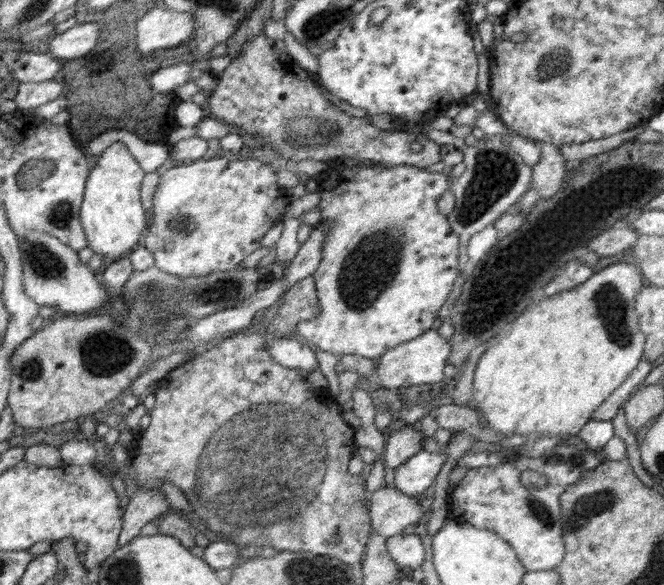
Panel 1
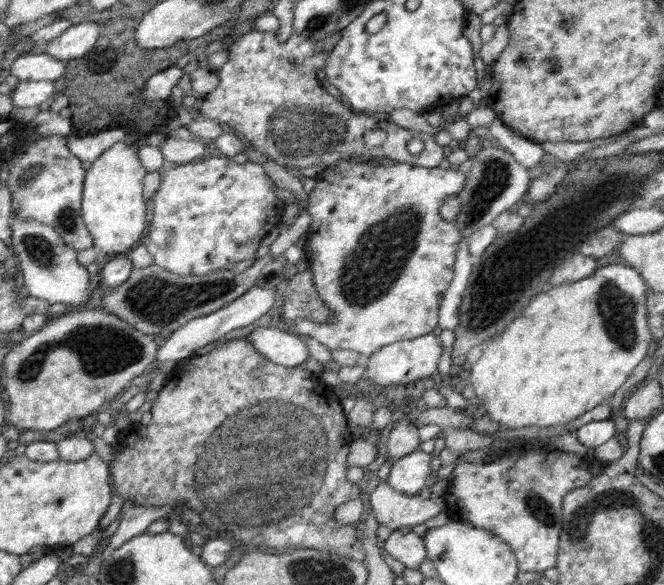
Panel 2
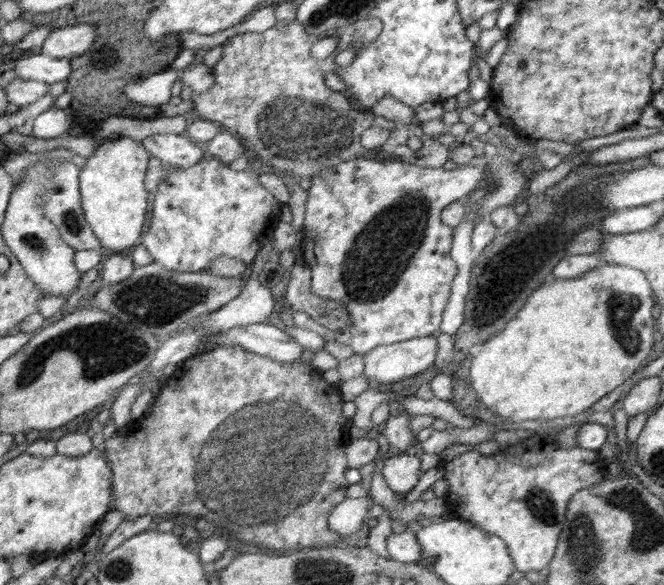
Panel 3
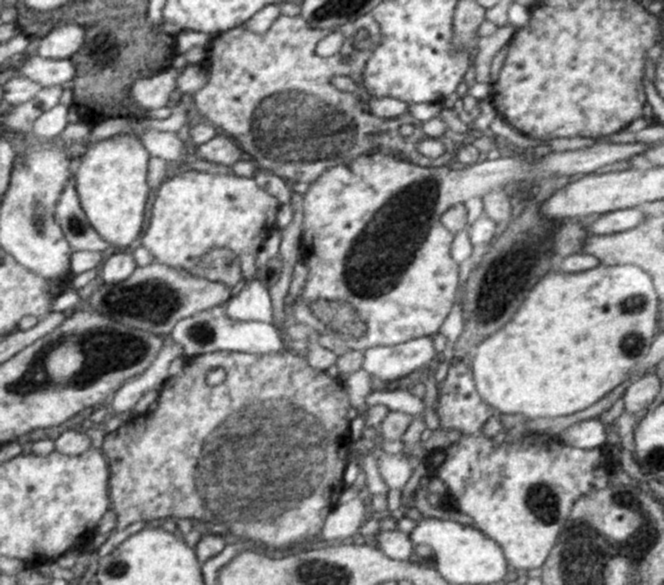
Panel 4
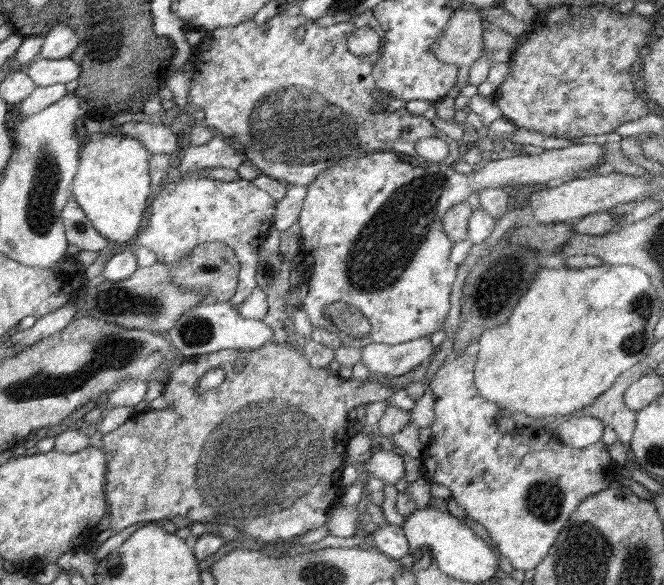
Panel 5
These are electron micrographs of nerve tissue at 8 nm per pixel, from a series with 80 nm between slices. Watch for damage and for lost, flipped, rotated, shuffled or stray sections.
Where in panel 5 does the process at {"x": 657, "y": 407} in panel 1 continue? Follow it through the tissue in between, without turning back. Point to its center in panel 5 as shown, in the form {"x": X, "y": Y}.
{"x": 643, "y": 393}

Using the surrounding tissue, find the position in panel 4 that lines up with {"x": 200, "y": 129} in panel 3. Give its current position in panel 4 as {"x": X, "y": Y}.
{"x": 200, "y": 129}

